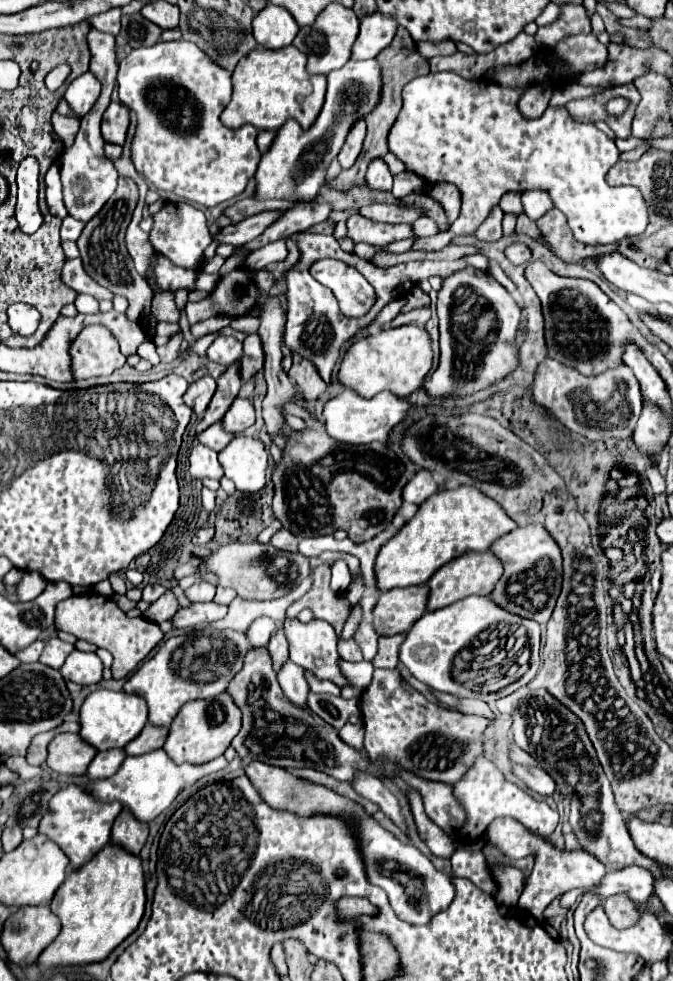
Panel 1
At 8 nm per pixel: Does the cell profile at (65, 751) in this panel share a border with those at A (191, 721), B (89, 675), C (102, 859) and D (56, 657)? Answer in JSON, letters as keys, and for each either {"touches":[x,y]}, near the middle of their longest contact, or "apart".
{"A":"apart","B":"apart","C":"apart","D":"apart"}

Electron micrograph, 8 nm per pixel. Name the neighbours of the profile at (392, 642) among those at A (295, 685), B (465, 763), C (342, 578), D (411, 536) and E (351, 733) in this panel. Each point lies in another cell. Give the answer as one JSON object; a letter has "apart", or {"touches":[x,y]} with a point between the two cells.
{"A":"apart","B":{"touches":[385,667]},"C":"apart","D":"apart","E":"apart"}

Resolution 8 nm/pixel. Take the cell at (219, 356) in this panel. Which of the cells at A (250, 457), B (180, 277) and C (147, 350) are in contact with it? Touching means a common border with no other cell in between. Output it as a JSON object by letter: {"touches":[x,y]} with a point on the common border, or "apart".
{"A":"apart","B":"apart","C":"apart"}

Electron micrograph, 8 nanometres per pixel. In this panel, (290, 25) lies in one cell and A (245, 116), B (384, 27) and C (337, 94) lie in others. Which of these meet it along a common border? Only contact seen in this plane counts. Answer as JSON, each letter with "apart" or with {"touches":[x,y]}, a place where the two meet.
{"A":{"touches":[274,49]},"B":"apart","C":"apart"}

